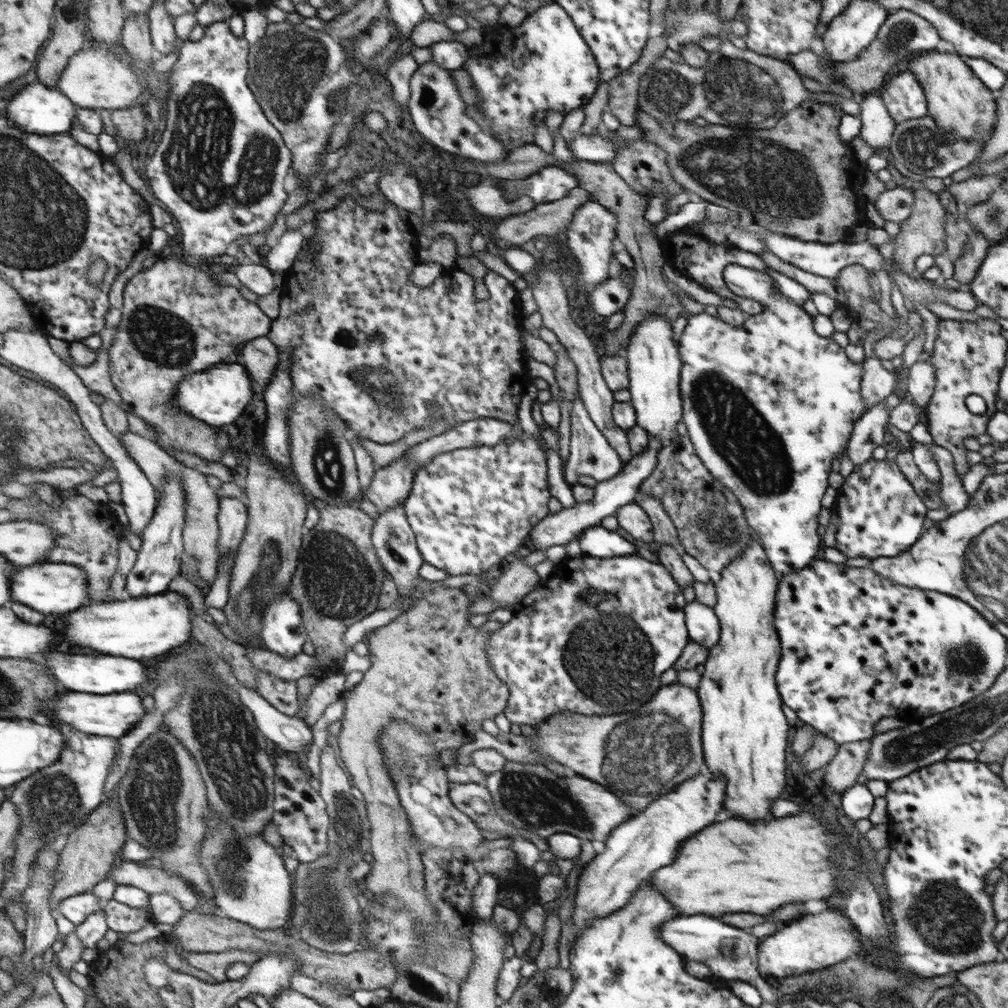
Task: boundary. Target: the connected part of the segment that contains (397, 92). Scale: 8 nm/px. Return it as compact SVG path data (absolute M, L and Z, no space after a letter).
M413 51L402 54L396 58L385 75L386 80L393 88L393 101L398 104L398 108L402 108L408 102L411 96L410 80L414 71L418 69L420 63L413 56Z

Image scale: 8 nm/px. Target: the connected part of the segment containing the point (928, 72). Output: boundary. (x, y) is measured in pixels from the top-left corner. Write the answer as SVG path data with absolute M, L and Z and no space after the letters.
M937 49L918 52L909 56L908 59L910 60L908 71L916 76L916 80L924 90L928 112L935 124L944 130L949 137L951 135L964 137L970 141L980 139L982 144L985 144L992 134L994 123L997 120L997 100L994 98L992 90L973 73L973 69L956 52L939 52Z

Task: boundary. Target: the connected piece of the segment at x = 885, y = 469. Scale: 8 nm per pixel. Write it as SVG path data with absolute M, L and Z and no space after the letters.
M892 455L884 460L870 458L854 467L837 491L837 501L832 509L838 516L835 547L846 558L896 557L920 540L928 509Z

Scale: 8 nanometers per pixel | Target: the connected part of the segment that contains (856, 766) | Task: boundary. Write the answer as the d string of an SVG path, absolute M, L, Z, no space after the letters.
M871 740L851 742L840 745L837 754L823 768L823 783L826 787L842 794L844 790L856 783L856 778L862 773L862 766L870 755Z

